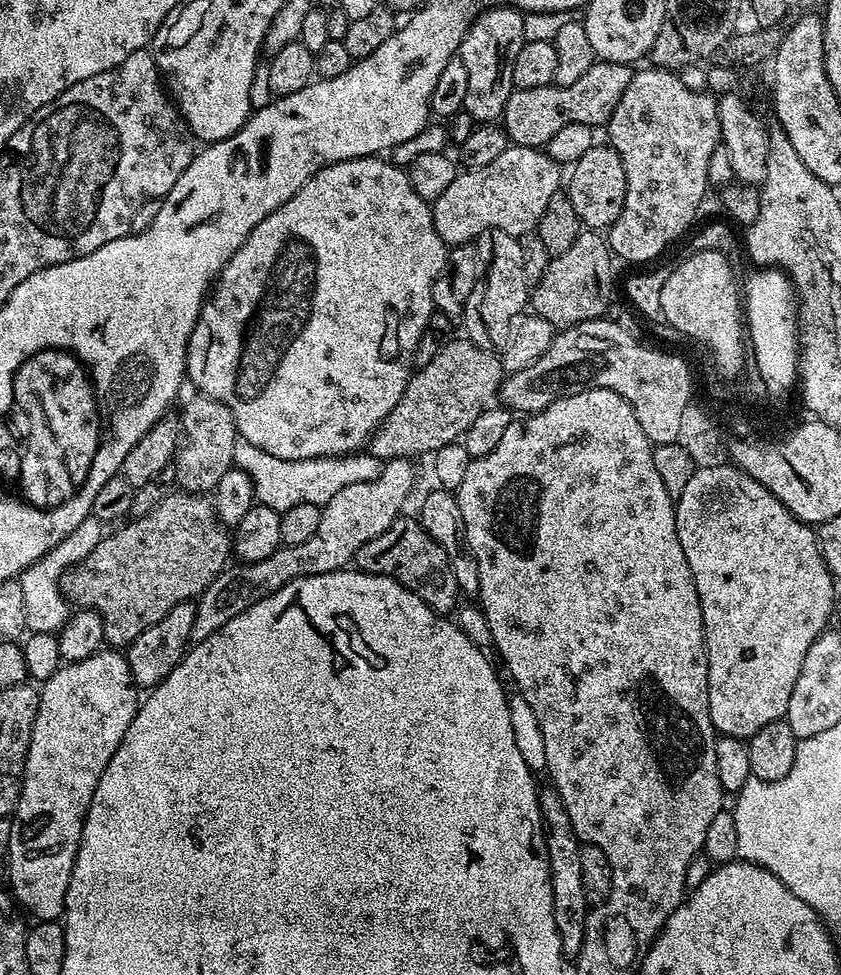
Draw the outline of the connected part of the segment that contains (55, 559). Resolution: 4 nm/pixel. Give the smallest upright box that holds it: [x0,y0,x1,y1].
[18,516,105,633]

